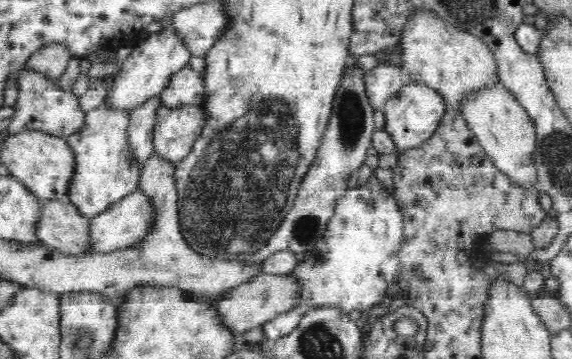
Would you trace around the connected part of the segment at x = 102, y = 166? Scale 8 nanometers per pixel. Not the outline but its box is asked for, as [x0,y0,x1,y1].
[66,98,142,217]

